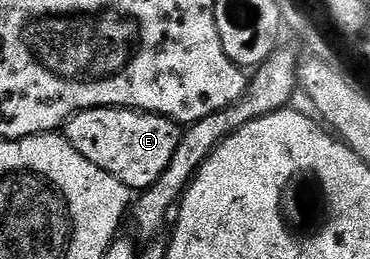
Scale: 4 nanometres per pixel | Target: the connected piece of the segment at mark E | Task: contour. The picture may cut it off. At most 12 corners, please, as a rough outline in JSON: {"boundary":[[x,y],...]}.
{"boundary":[[133,108],[67,121],[73,150],[142,190],[173,162],[181,128]]}

